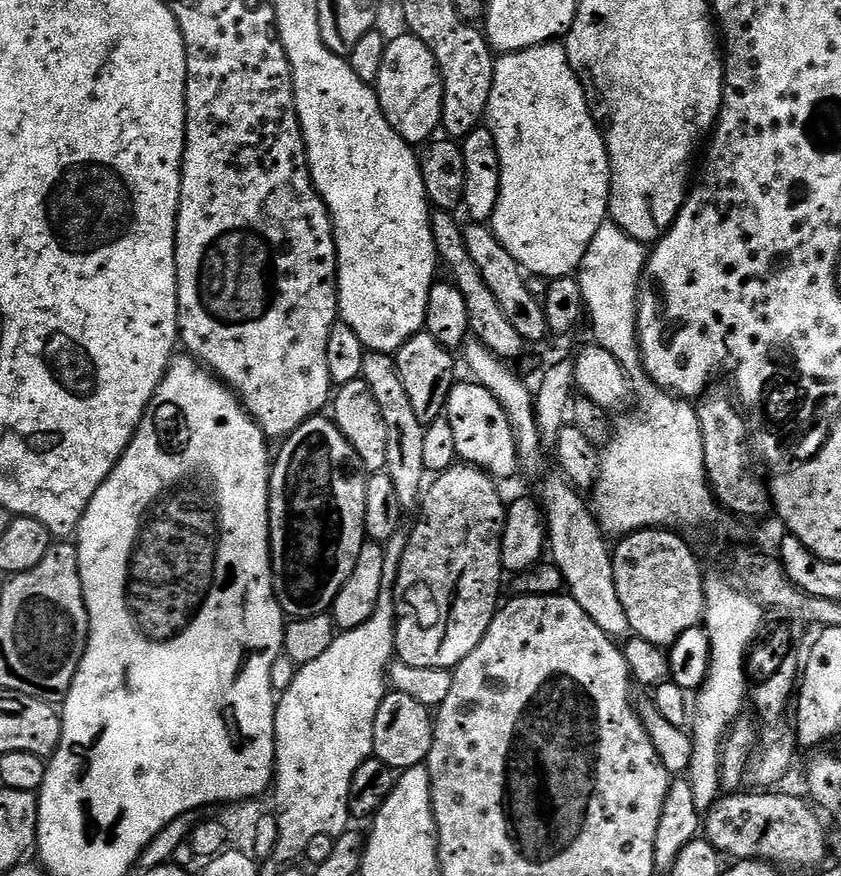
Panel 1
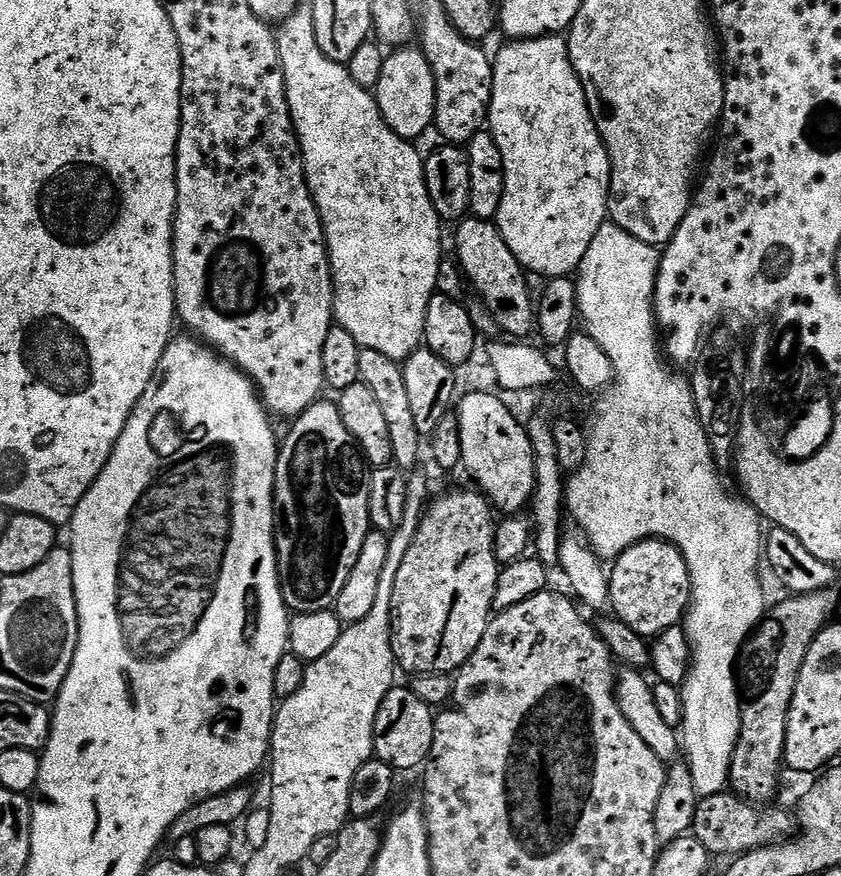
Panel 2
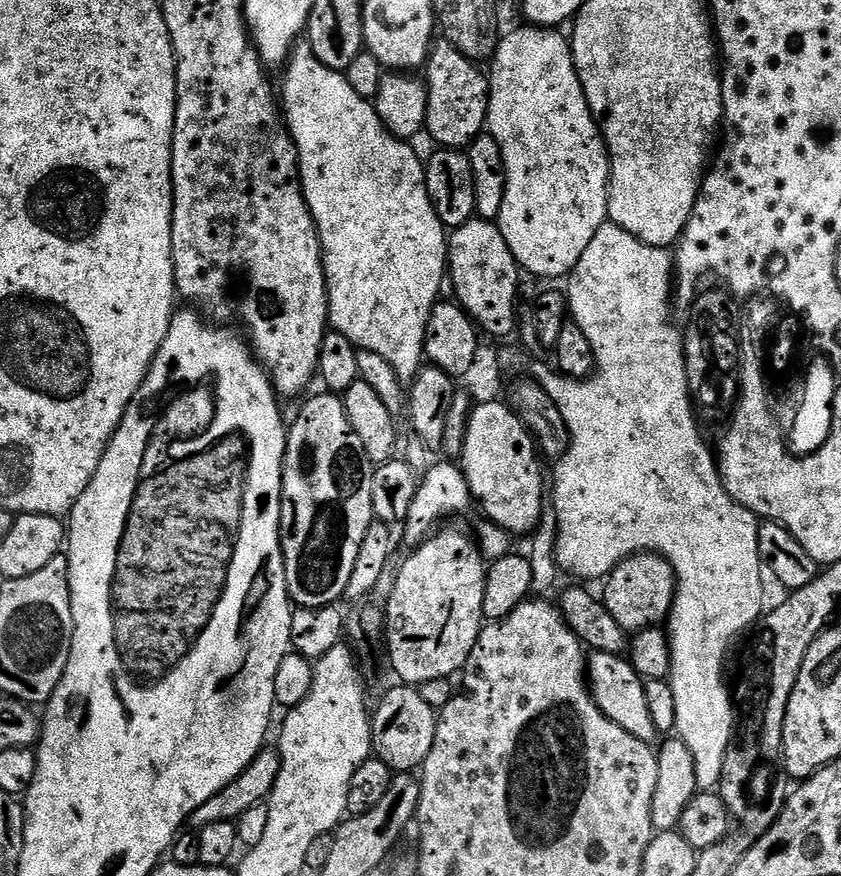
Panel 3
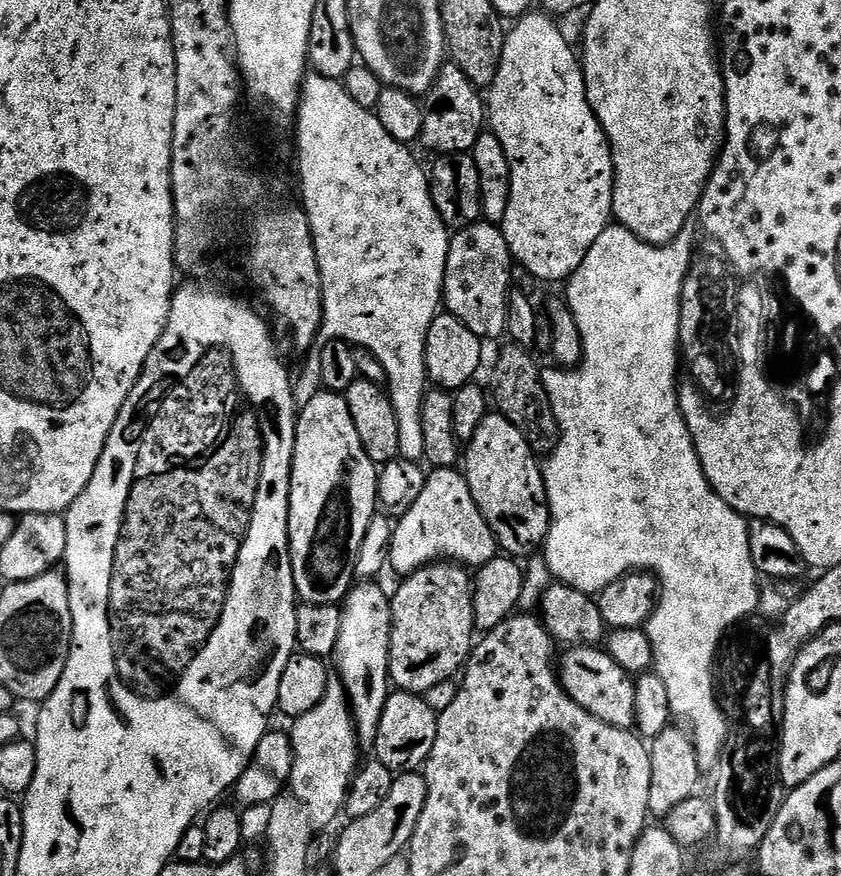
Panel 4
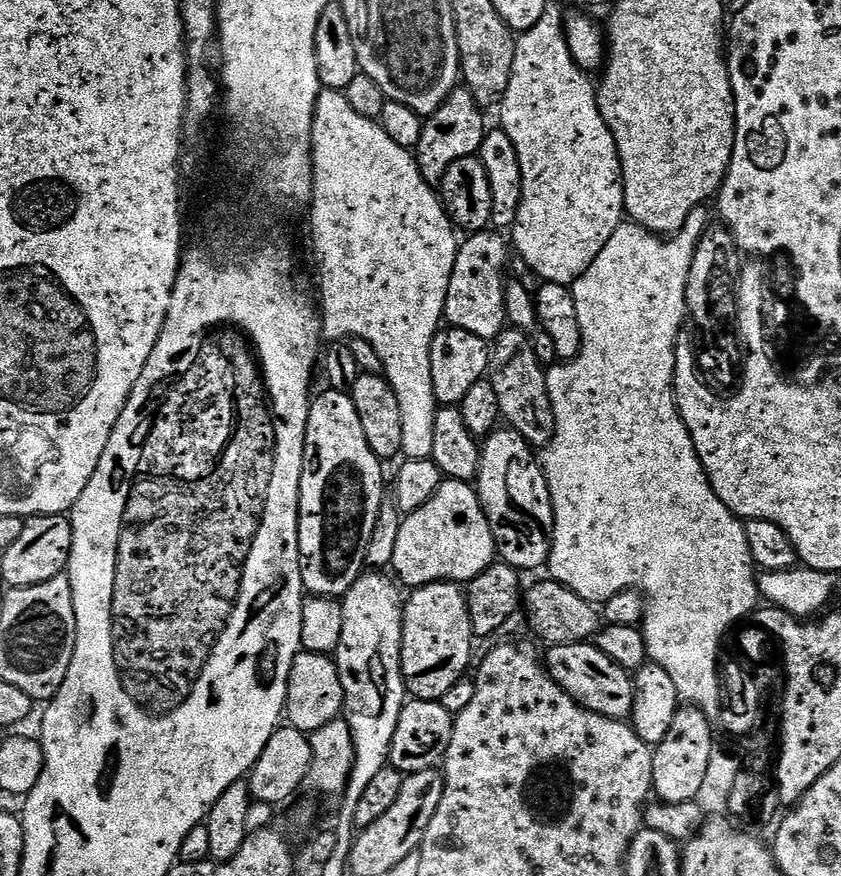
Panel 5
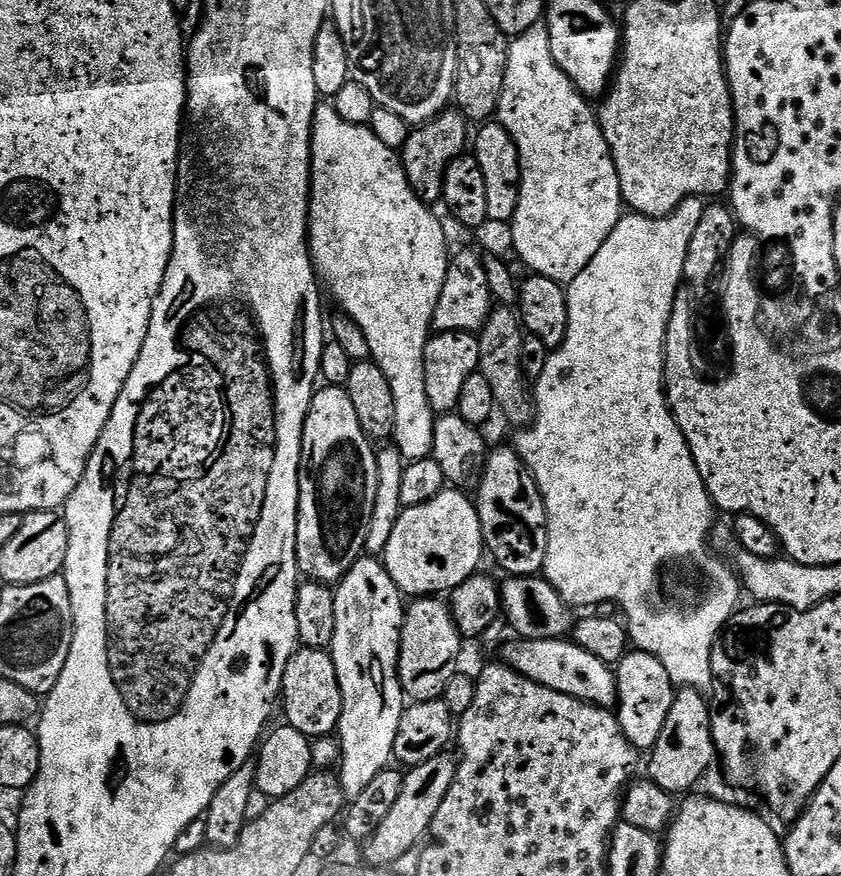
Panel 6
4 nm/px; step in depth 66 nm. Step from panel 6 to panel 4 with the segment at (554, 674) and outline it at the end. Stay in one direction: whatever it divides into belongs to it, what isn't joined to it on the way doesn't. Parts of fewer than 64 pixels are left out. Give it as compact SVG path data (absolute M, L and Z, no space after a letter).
M572 646L567 649L564 657L558 660L558 675L560 685L566 690L582 710L594 714L602 722L615 728L631 729L636 722L634 710L634 690L636 689L633 677L622 666L614 662L607 651L599 647L581 648Z

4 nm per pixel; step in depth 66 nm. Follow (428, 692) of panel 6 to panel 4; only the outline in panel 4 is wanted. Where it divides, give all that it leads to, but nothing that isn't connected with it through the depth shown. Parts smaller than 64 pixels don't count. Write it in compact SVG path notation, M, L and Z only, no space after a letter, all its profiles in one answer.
M437 562L427 564L417 572L403 577L400 588L391 597L392 633L389 646L389 674L391 683L399 691L423 694L438 682L452 680L467 664L474 647L474 629L476 627L473 608L473 577L467 576L465 569L455 562Z

